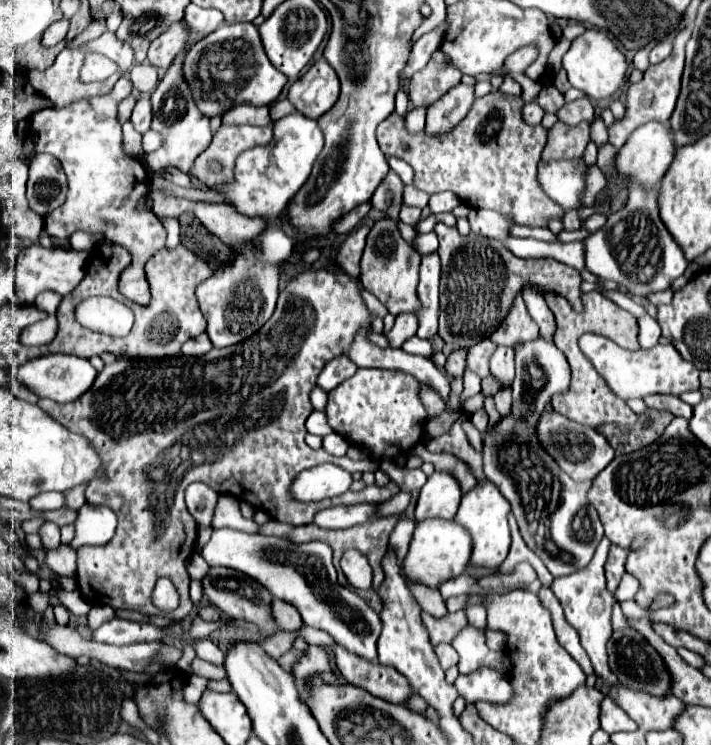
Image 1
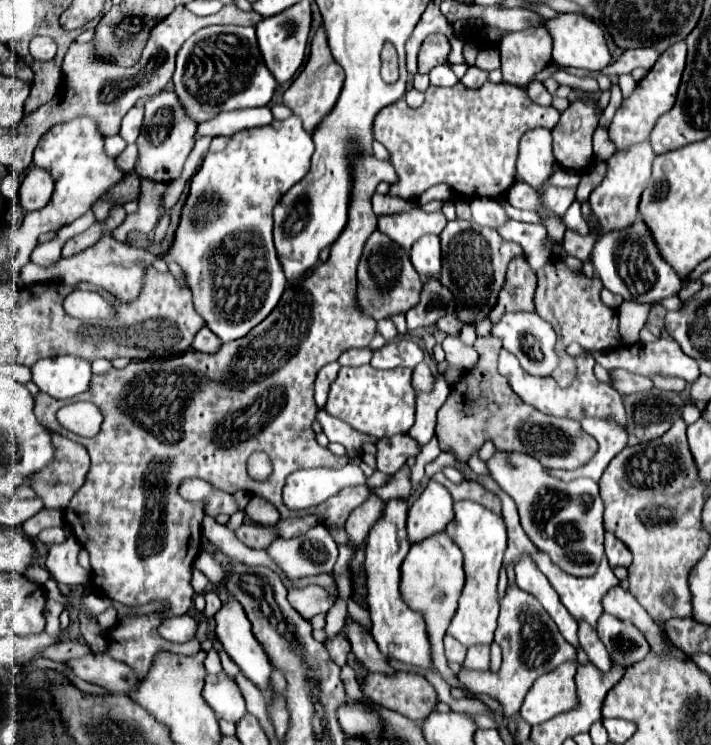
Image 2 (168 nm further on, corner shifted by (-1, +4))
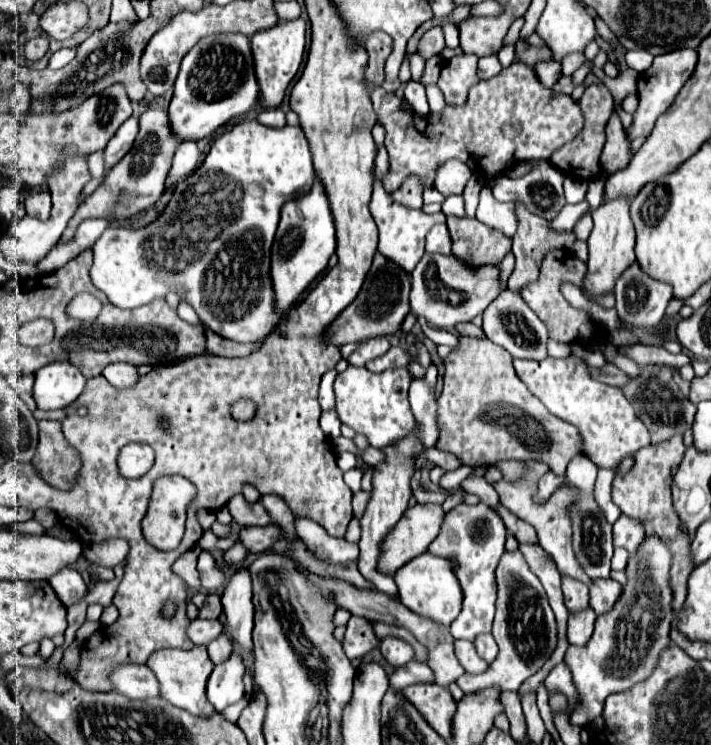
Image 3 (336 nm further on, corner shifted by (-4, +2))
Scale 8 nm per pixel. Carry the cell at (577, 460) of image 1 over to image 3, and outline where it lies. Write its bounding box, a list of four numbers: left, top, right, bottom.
[437,337,581,475]

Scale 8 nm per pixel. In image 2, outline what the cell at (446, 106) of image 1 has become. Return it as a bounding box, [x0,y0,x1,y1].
[460,65,488,89]

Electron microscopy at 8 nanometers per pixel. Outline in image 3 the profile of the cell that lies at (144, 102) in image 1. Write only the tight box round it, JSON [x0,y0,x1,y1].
[103,117,139,169]

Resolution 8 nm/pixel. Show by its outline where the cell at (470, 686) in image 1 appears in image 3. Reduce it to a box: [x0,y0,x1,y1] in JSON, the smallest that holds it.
[475,633,497,663]

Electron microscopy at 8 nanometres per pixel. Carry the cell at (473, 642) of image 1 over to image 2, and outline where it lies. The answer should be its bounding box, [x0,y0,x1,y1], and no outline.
[446,501,506,645]

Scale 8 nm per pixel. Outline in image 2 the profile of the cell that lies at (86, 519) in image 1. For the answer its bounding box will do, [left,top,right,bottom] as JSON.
[46,535,88,585]

